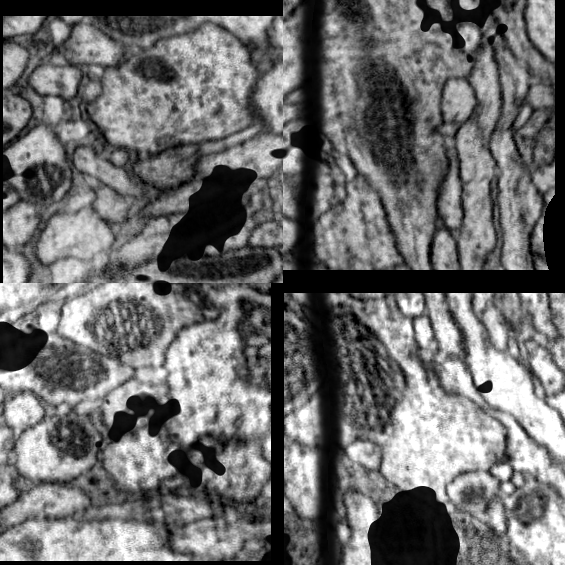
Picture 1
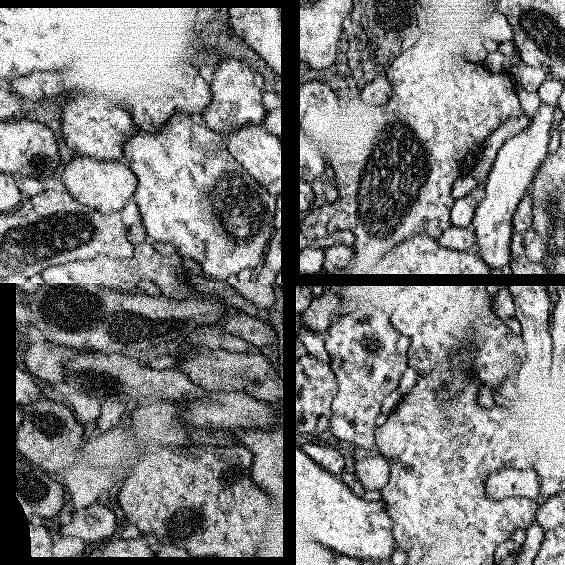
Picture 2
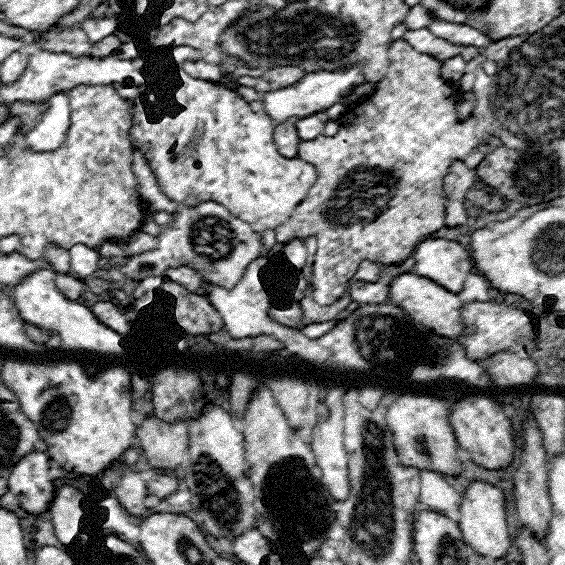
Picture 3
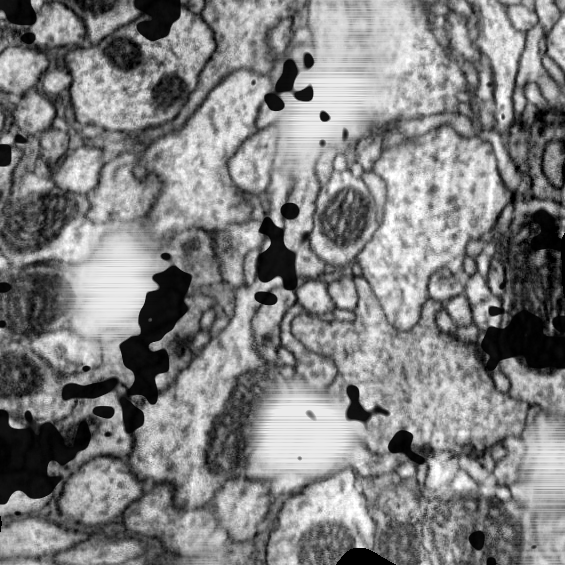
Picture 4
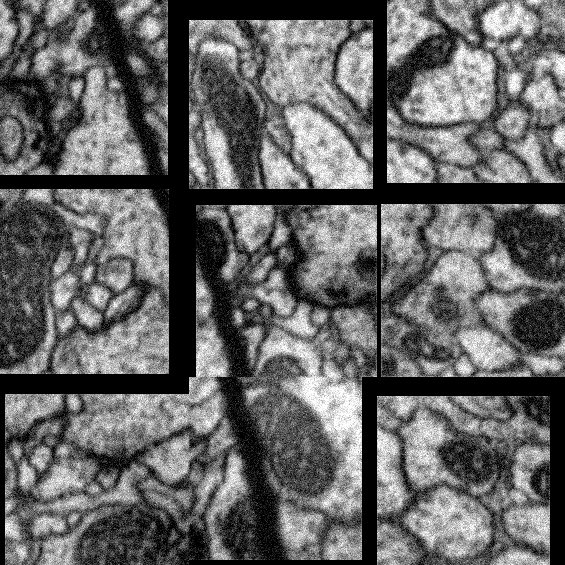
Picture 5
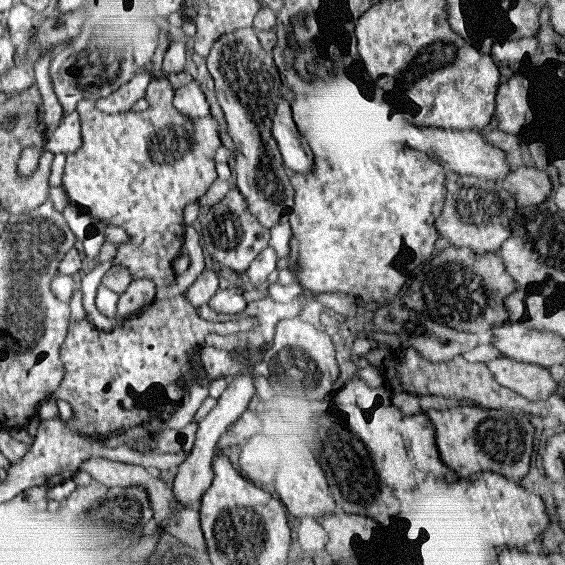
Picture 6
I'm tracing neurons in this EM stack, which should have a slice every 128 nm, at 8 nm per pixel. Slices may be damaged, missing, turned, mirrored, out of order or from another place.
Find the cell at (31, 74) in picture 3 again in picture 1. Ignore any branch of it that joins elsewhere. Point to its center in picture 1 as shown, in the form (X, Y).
(477, 167)

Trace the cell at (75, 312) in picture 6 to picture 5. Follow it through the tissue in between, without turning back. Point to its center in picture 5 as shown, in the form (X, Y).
(66, 323)

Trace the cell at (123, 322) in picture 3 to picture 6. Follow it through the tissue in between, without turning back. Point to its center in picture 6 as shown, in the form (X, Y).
(301, 107)

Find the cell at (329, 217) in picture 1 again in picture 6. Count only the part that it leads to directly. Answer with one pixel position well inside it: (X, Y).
(139, 171)

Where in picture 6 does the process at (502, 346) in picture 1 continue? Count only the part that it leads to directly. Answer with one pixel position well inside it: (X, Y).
(71, 265)

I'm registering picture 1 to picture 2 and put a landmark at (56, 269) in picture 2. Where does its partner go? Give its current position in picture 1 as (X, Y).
(68, 334)

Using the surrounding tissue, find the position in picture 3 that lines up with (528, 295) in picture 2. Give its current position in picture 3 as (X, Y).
(234, 64)

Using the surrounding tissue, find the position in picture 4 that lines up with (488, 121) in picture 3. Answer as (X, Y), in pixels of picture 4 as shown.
(453, 491)

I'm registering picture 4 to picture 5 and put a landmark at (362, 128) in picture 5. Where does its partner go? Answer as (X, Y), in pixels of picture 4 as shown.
(185, 105)

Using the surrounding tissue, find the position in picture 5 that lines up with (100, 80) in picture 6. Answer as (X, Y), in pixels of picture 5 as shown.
(103, 60)

